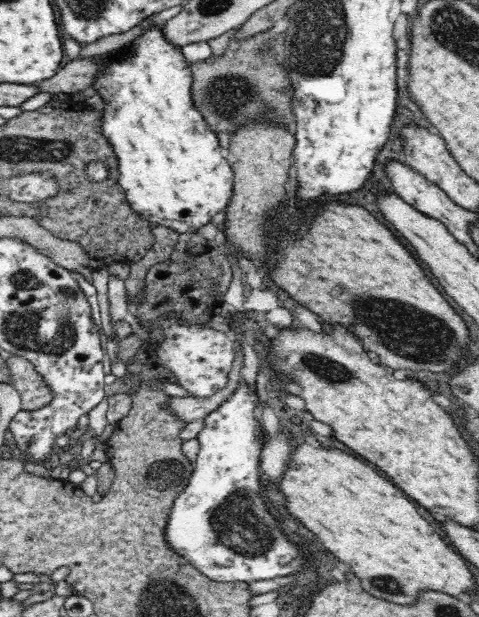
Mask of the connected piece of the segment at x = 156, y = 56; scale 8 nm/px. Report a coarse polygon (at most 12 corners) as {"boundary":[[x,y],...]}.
{"boundary":[[163,26],[96,73],[135,215],[180,234],[235,183]]}

